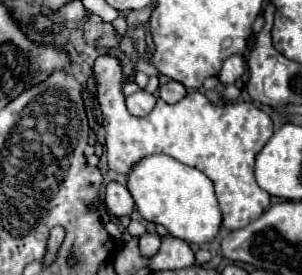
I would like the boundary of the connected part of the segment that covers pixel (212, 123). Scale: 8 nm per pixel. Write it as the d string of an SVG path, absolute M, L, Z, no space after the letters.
M110 53L98 55L92 71L98 81L96 97L104 117L110 169L126 175L136 161L152 153L164 153L184 165L200 169L214 183L222 211L222 227L228 231L246 227L270 207L270 195L254 179L254 157L274 133L272 119L262 109L252 103L226 103L216 107L204 93L194 91L173 105L159 98L149 115L136 119L124 105L124 71L120 59Z

